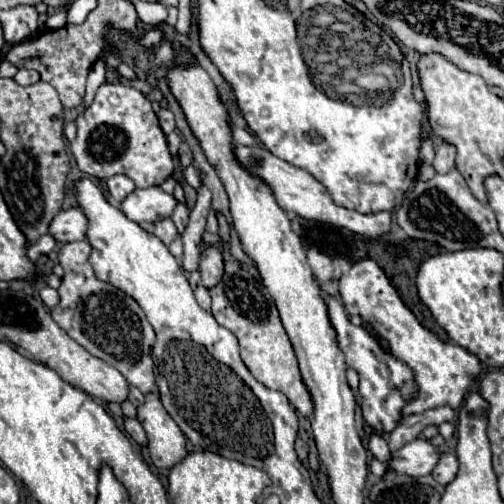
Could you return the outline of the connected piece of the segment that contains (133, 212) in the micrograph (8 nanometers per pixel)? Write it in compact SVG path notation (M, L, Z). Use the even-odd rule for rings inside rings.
M148 187L148 189L136 189L134 193L130 193L120 209L124 211L124 215L136 223L154 223L170 217L174 213L174 207L178 205L176 197L170 193L164 193L160 187Z

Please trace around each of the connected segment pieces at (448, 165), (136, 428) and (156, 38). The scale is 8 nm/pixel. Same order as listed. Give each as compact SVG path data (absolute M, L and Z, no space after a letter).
M440 141L436 147L436 159L434 159L432 167L438 173L448 173L454 167L454 157L456 157L456 147L448 145L446 141Z
M124 417L124 429L130 433L130 437L132 437L138 445L142 445L142 447L148 445L146 431L142 429L142 425L140 425L136 419L128 419L128 417Z
M152 27L152 29L148 29L148 31L138 39L138 43L148 49L148 47L154 47L156 43L160 43L162 39L164 39L164 31L158 29L158 27Z

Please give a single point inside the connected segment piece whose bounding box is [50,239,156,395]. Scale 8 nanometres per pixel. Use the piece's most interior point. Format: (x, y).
(106, 322)

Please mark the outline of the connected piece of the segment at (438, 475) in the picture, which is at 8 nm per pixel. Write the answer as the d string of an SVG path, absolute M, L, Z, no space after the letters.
M442 453L438 465L432 473L434 481L438 481L440 485L448 485L456 477L456 473L458 473L458 459L450 453Z

